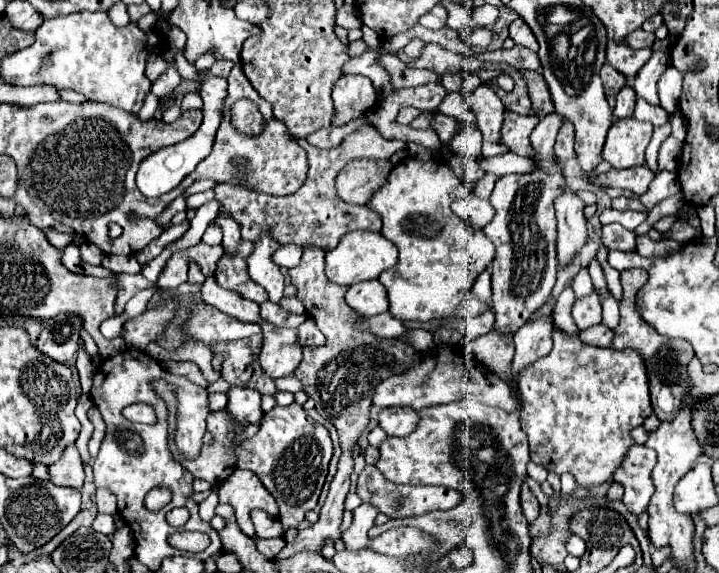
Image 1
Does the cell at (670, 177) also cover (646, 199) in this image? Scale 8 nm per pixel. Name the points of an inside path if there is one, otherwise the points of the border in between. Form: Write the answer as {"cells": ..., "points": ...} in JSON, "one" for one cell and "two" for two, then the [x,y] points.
{"cells":"one","points":[[659,189]]}

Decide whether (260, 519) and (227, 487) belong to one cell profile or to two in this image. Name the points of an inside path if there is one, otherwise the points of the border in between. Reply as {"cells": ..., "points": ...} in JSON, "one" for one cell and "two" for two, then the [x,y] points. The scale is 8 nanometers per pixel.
{"cells":"two","points":[[256,535],[256,530],[253,521],[250,517],[250,513],[254,509],[264,510],[270,517],[278,519]]}

